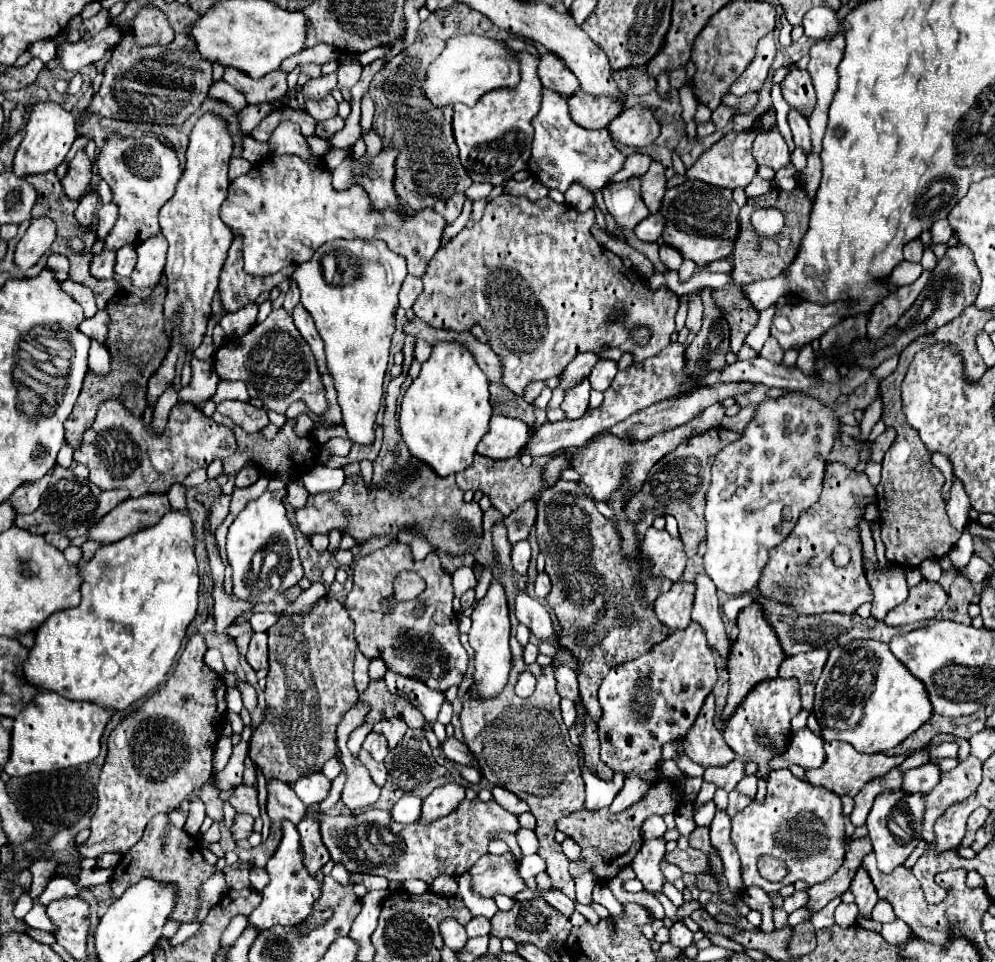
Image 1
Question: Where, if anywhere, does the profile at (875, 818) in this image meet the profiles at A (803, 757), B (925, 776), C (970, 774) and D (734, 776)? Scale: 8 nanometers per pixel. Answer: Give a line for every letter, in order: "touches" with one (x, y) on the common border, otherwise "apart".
A: apart
B: touches (910, 793)
C: touches (922, 815)
D: apart

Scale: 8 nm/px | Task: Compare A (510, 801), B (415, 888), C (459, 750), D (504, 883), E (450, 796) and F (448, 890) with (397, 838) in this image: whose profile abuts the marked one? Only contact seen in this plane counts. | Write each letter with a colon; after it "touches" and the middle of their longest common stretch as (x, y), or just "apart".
A: touches (503, 808)
B: touches (417, 879)
C: apart
D: touches (475, 861)
E: touches (442, 816)
F: touches (444, 875)

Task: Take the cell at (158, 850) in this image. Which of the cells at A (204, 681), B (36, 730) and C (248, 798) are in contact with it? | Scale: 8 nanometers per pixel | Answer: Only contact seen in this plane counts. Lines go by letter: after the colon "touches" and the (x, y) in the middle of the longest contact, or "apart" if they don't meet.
A: touches (144, 830)
B: apart
C: apart

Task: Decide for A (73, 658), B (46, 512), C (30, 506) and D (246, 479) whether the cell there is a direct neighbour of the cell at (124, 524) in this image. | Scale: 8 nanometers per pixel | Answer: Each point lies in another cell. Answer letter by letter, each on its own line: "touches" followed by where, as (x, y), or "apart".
A: touches (138, 530)
B: touches (107, 513)
C: apart
D: apart

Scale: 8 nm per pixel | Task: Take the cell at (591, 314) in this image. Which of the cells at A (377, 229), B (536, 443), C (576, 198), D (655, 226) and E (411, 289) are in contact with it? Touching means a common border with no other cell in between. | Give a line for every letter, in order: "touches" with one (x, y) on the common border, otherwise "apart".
A: touches (429, 261)
B: touches (652, 356)
C: touches (578, 210)
D: apart
E: touches (419, 293)

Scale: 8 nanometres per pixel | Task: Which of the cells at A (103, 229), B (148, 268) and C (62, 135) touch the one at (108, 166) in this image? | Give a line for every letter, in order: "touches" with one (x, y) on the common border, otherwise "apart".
A: touches (115, 221)
B: touches (148, 238)
C: apart

